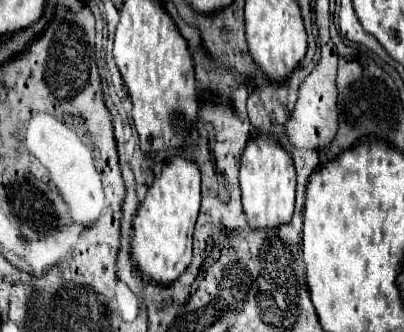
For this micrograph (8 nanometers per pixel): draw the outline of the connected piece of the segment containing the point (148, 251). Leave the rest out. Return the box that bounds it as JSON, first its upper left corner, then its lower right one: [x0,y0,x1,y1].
[132,155,200,283]

